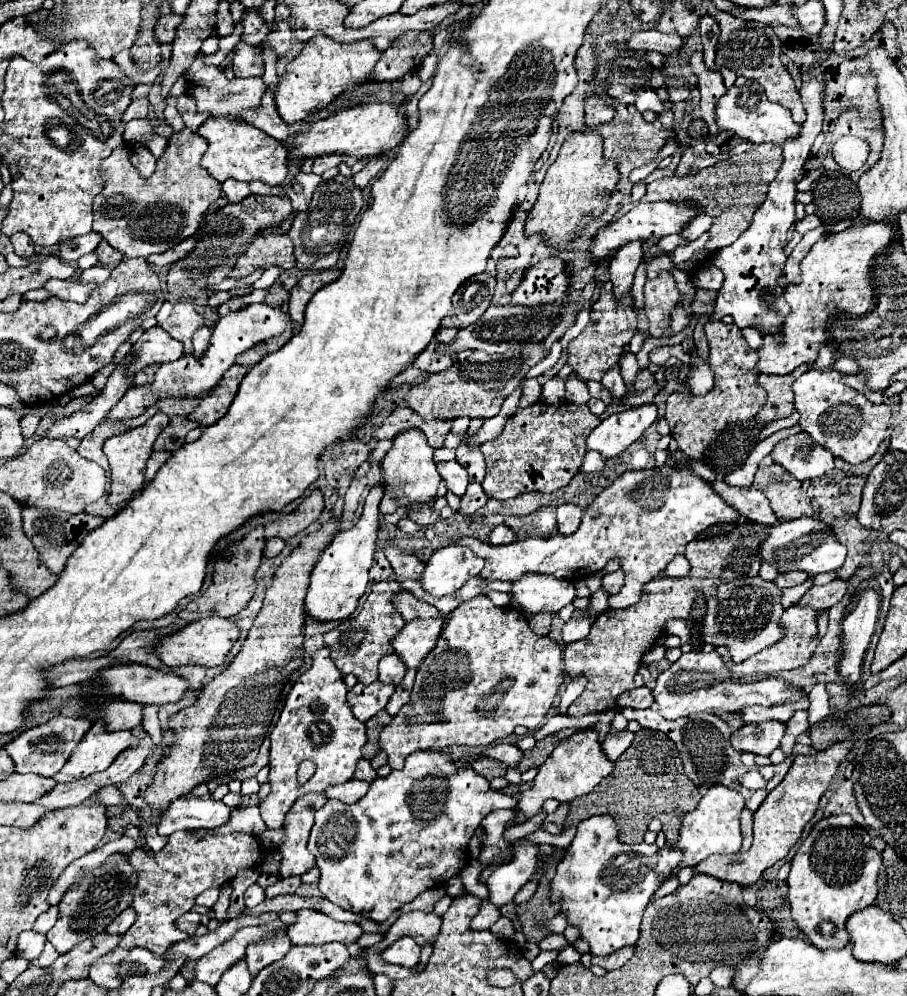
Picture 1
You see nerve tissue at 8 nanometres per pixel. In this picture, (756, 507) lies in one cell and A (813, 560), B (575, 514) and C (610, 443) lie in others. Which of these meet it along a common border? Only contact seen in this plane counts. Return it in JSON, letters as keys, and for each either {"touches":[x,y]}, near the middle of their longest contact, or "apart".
{"A":{"touches":[771,525]},"B":"apart","C":"apart"}

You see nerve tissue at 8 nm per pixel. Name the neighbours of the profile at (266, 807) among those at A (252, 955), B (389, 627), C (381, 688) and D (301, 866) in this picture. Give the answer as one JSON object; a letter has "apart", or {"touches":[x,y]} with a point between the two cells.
{"A":"apart","B":{"touches":[332,660]},"C":{"touches":[351,709]},"D":{"touches":[296,800]}}

